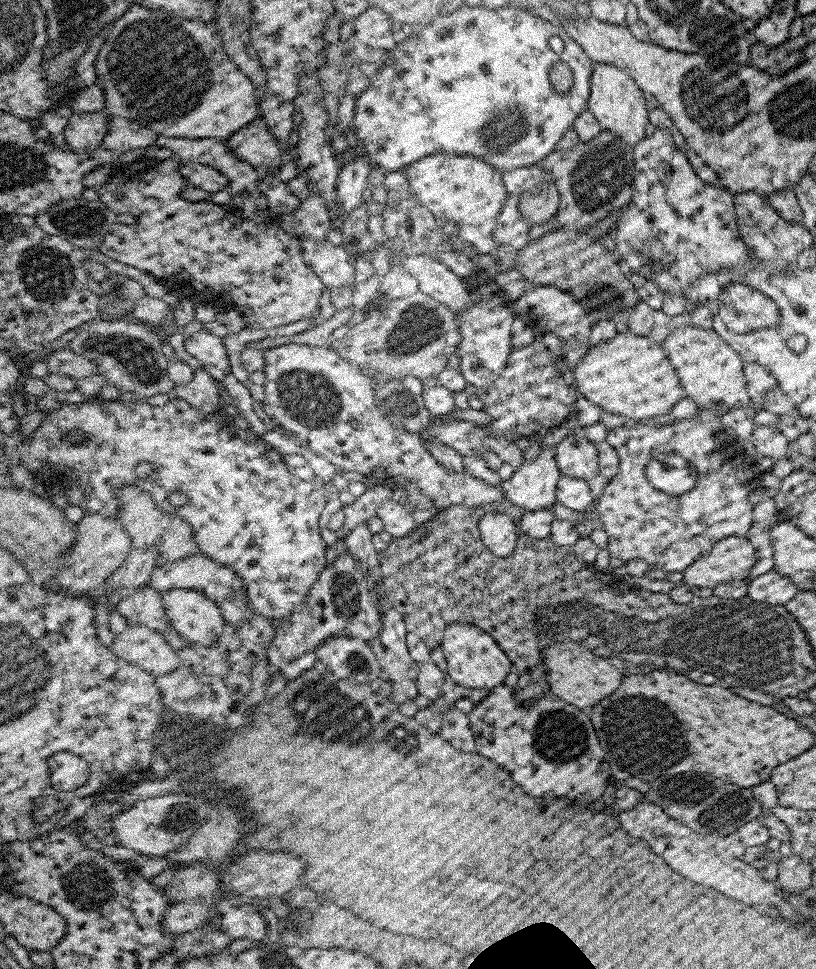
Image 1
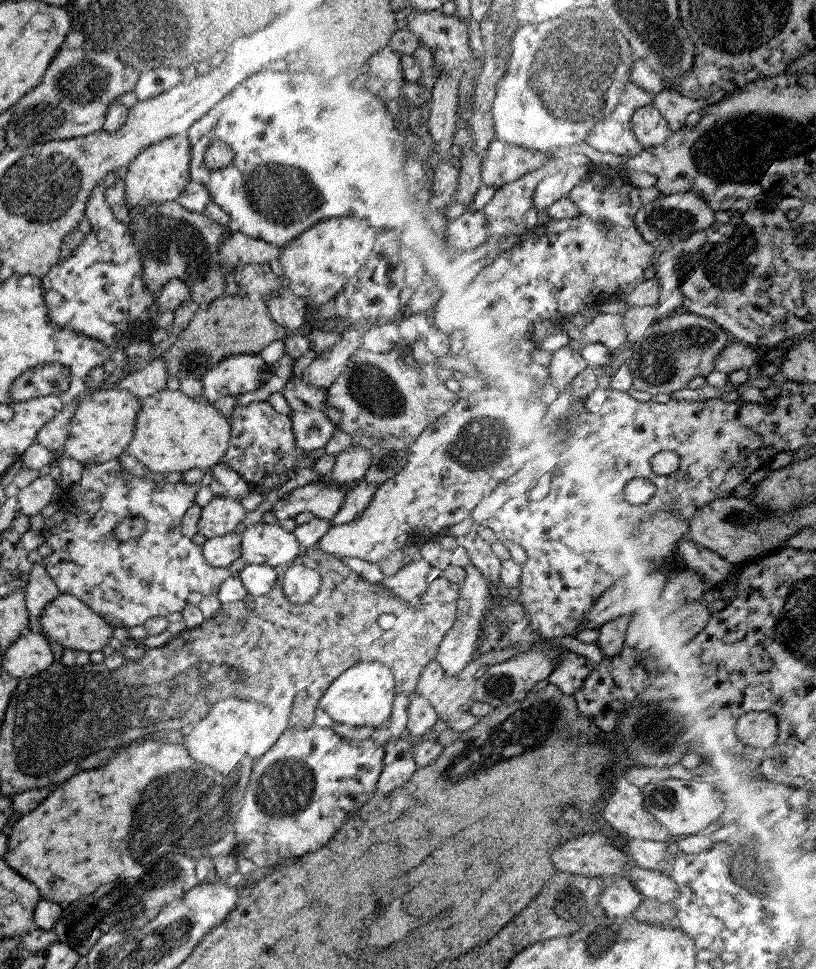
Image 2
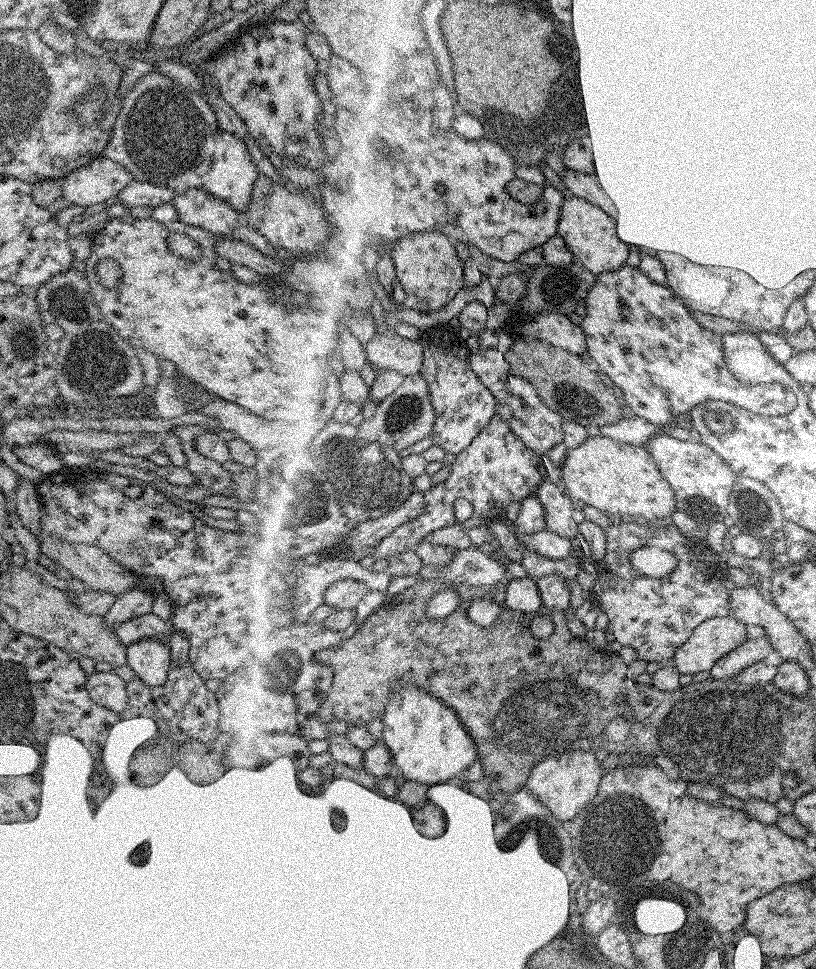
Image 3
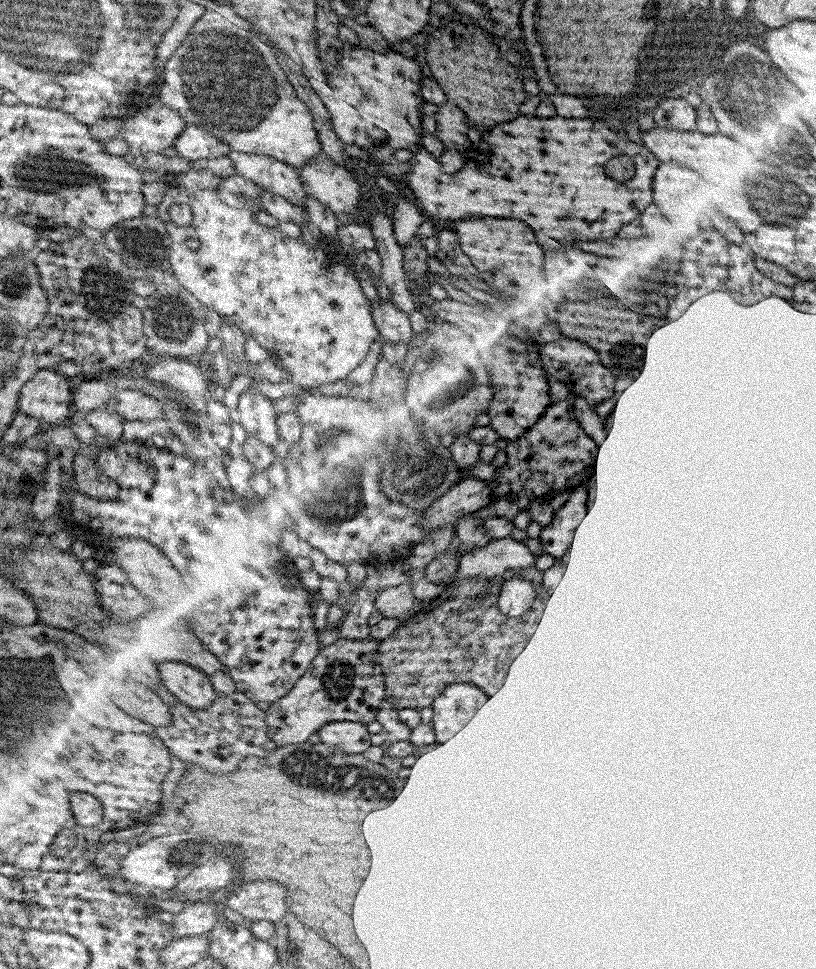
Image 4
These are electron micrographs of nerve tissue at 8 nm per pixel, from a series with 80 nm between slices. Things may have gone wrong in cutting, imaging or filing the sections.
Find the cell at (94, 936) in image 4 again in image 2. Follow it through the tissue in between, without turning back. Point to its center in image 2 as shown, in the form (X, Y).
(730, 900)

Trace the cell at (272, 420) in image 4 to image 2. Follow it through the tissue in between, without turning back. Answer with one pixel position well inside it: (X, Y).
(566, 364)

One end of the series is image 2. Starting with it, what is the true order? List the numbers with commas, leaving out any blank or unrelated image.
2, 1, 4, 3

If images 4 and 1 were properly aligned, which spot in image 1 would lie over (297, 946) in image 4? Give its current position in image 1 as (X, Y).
(306, 920)

